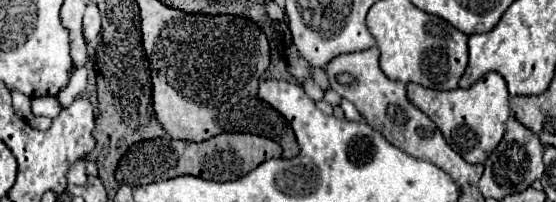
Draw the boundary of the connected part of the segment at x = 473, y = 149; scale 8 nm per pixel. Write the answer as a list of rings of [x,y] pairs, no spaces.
[[[486,73],[470,89],[452,89],[436,91],[422,87],[418,83],[408,83],[408,99],[420,111],[424,111],[436,127],[442,131],[448,145],[468,163],[484,163],[486,157],[496,149],[504,131],[506,119],[509,118],[509,93],[506,81],[500,73]]]

